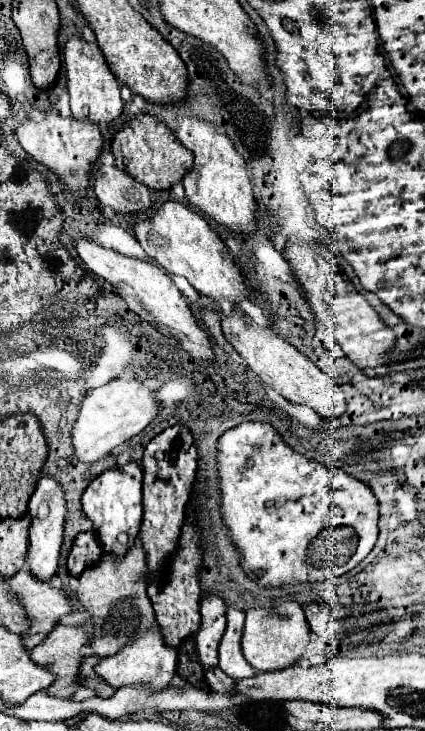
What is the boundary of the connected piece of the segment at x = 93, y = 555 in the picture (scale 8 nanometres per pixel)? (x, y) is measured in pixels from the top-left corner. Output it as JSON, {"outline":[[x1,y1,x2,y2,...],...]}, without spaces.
{"outline":[[94,532,78,534,74,540,74,546,70,550,70,556,68,556,70,576,78,578,82,574,82,570,92,568,94,564,100,562,100,558,102,558,102,548,96,540,96,534]]}

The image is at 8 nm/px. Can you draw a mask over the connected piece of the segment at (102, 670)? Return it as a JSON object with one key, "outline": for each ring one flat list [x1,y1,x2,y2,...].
{"outline":[[154,626,142,638,138,638,134,644,126,646,116,656,102,658,96,664,96,674,116,690,122,686,132,686,132,684,148,684,154,692,158,692,158,690,166,688,176,674,176,650,164,644,158,626]]}

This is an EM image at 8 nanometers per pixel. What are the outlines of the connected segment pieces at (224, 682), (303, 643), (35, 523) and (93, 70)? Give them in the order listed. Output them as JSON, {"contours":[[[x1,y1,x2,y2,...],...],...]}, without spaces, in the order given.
{"contours":[[[220,668,208,670,206,672,208,684,216,690,216,692,228,692,228,694,236,694,236,680,232,680,230,676,226,676]],[[284,602,274,610,248,610,242,636,242,652,252,668,258,672,284,670,298,662,310,642,310,628,302,608,296,602]],[[40,476,34,494,28,502,28,516,30,516,30,530,28,530,28,556,26,562,30,564,32,576,38,580,50,580,58,568,58,556,62,546,62,528,64,528,64,490,56,480,50,476]],[[72,36,64,46,66,60,66,76,68,76,68,94,70,94,70,110,78,120,88,120,92,124,110,124,122,114,120,86,116,76,110,72,100,48,96,44,88,44,86,40]]]}

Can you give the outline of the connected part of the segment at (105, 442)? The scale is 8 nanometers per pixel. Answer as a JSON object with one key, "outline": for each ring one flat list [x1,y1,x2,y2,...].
{"outline":[[112,380,96,390,92,390,74,420,72,426,72,448,80,462,92,464,110,454,116,446,124,444,132,436,140,434,148,422,158,414,158,402,154,400,154,390,146,388,142,380]]}

